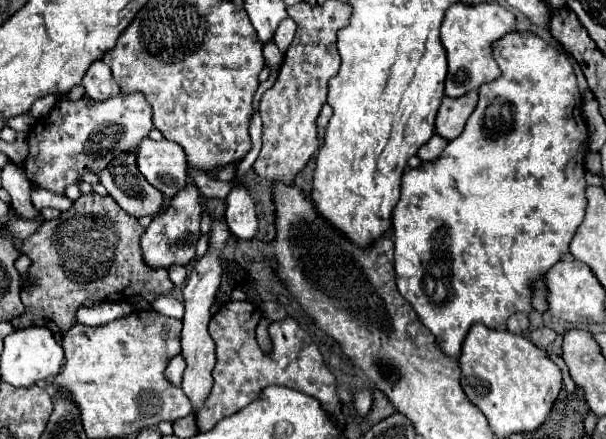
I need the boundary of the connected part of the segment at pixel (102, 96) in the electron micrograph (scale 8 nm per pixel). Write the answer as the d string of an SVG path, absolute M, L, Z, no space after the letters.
M96 60L88 68L88 72L84 74L82 84L84 84L86 94L92 100L106 100L106 98L112 98L112 96L120 94L120 88L118 88L118 84L112 78L110 68L106 64L102 64L100 60Z

